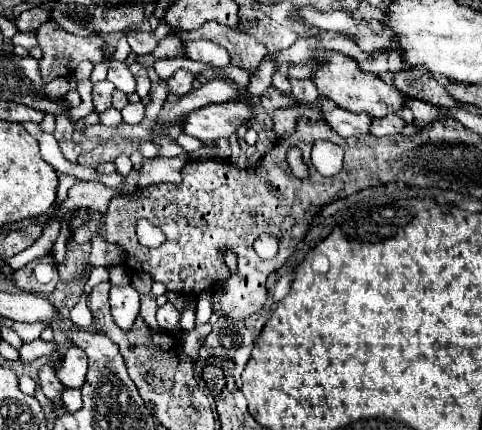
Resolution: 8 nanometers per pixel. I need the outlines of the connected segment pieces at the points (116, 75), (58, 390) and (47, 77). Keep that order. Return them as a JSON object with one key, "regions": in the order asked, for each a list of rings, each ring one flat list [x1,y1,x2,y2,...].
{"regions":[[[112,61,110,63,108,81,112,81,116,85,116,89,120,89,126,95,136,91,136,79,134,79,134,75,130,73,130,69,124,61]],[[42,367,40,369,40,385,42,385,42,391,48,399,52,399,52,403,60,403,62,401,62,391,66,389,54,375,54,369,50,367]],[[46,21,36,29,38,45,42,49,40,73,44,81,52,81,60,75,70,75,80,61,100,63,104,59,106,41,100,35,72,35,56,23]]]}

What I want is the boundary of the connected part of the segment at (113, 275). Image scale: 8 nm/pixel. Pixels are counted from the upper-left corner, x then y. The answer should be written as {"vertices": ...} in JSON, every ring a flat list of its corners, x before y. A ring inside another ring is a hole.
{"vertices":[[122,265,108,267,108,269,110,269,110,285,112,287,124,287,130,283,130,275,126,273,126,269]]}

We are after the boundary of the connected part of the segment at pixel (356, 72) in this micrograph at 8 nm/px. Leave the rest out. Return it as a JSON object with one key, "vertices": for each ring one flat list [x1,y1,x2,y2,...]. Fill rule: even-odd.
{"vertices":[[316,51,314,65,316,69,312,71,312,83,318,87,318,93,326,99,336,101,338,107,348,109,352,113,368,113,372,117,386,117,388,113,398,111,406,97,396,91,396,87,384,83,378,75,368,75,366,71,360,71,360,65,348,57,340,55,338,51]]}

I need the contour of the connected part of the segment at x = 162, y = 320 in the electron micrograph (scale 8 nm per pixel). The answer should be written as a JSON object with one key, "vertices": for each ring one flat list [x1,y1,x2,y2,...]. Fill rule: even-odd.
{"vertices":[[166,303,162,307,158,307,158,325,166,331,176,331,178,329,178,321,180,321,180,313,176,311,176,307,172,303]]}

